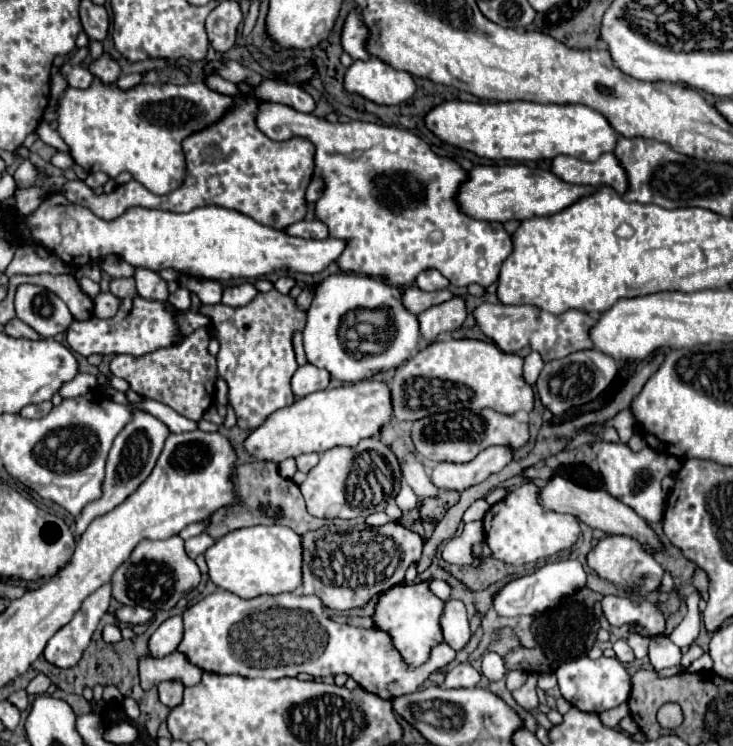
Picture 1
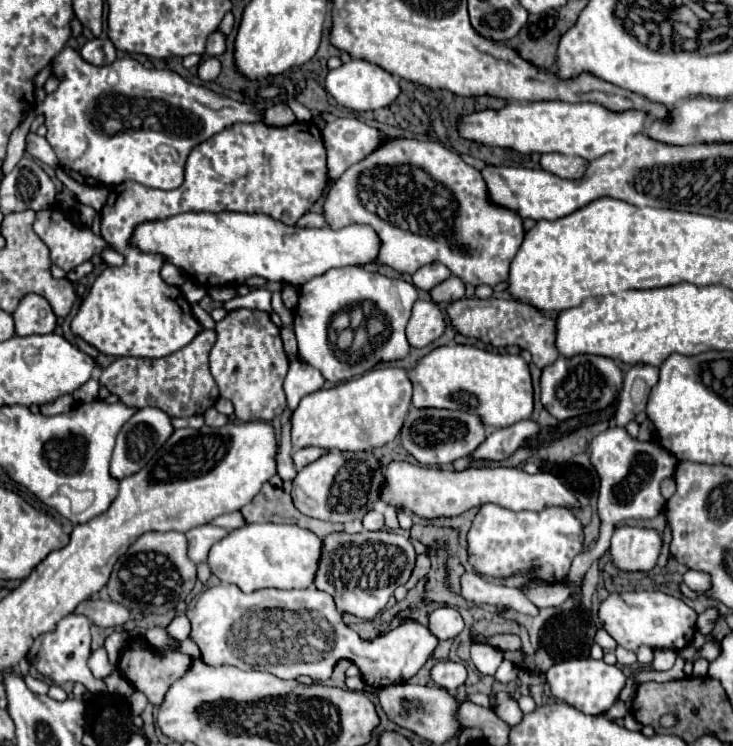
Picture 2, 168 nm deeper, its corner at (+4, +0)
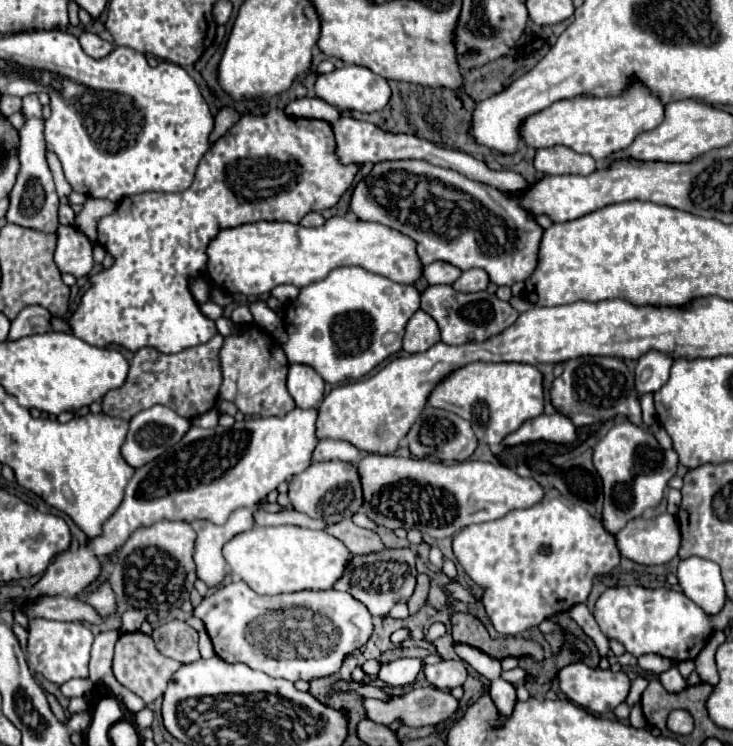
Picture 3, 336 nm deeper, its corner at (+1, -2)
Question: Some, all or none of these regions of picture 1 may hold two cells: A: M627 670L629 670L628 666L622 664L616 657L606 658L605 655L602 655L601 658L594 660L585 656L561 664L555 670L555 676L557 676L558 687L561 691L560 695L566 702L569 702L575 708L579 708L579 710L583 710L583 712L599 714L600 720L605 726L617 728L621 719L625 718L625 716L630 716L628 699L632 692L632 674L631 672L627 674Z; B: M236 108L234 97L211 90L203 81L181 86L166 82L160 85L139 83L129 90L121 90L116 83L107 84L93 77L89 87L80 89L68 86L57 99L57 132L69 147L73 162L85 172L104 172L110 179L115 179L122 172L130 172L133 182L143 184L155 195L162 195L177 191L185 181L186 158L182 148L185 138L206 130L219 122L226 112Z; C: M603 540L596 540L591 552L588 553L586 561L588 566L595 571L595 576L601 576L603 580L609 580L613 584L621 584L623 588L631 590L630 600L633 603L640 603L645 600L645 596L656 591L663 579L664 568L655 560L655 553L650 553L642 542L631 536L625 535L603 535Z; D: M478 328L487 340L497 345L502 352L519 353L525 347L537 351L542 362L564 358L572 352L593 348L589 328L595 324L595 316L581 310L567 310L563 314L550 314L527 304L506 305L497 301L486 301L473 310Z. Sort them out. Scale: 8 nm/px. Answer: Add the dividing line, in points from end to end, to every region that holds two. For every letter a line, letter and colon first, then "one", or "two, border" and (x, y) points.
A: two, border (627, 703), (623, 701), (614, 707), (605, 709), (599, 714)
B: one
C: one
D: one

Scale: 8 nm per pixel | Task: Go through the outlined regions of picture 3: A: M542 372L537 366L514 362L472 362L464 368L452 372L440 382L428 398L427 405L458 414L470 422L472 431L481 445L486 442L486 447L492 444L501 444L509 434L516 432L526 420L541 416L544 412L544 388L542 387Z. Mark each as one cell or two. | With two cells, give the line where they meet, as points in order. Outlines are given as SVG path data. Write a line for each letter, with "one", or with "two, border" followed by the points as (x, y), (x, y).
A: one

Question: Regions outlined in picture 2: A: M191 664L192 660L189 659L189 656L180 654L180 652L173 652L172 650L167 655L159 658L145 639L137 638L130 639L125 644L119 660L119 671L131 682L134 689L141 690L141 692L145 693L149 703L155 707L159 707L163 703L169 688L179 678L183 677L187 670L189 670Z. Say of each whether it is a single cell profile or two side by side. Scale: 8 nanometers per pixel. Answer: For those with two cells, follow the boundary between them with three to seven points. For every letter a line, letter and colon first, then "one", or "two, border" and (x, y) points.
A: one

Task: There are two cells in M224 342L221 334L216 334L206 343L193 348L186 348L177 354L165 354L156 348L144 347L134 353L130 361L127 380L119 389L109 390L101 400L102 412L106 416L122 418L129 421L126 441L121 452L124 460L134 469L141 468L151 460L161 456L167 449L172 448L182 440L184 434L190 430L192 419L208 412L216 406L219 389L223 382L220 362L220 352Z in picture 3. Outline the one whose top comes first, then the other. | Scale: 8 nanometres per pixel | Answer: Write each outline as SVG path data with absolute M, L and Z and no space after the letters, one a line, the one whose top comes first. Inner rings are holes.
M216 334L206 343L186 348L177 354L165 354L156 348L144 347L134 353L130 361L127 380L119 389L109 390L101 400L102 412L106 416L129 421L138 412L156 404L172 408L176 414L192 421L216 406L219 389L223 382L220 352L224 342Z
M156 404L147 410L142 410L129 420L129 429L126 441L122 446L121 452L124 460L134 469L141 468L151 460L161 456L167 449L172 448L182 440L184 434L190 430L192 421L179 416L168 406Z

